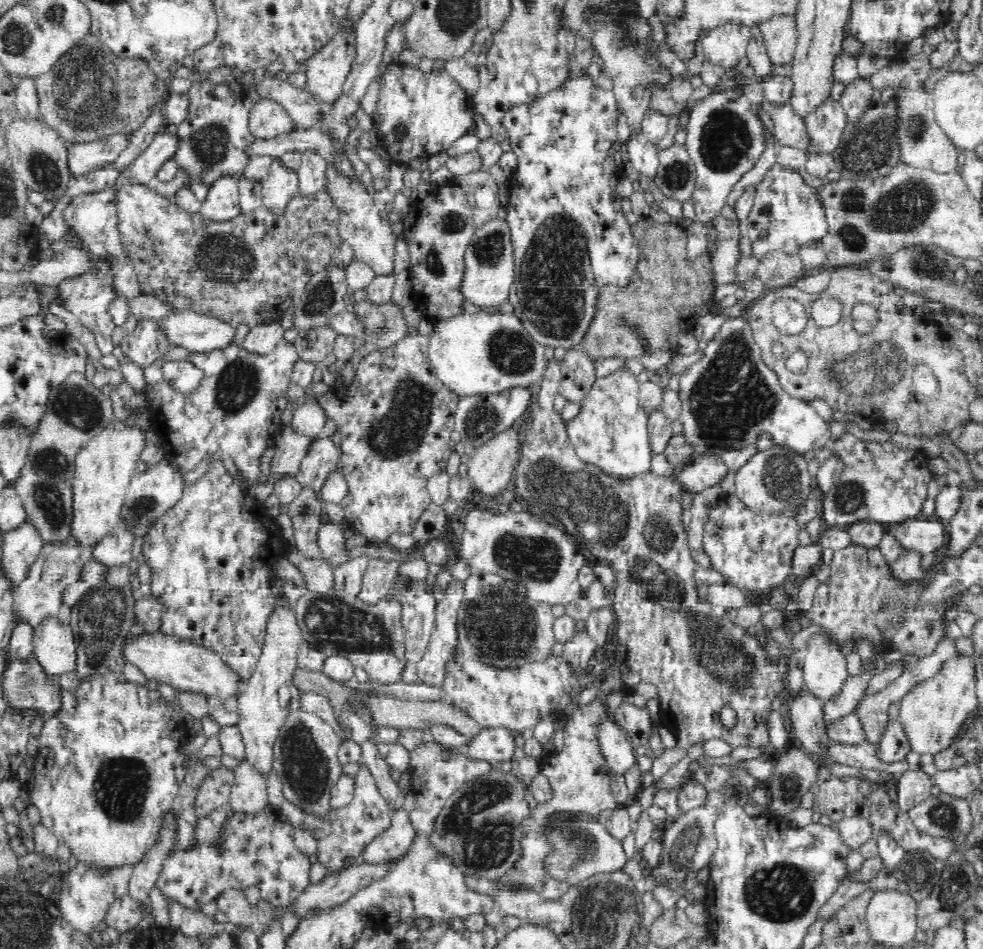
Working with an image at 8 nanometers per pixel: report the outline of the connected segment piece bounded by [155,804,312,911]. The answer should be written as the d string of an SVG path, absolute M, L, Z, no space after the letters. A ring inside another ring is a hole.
M270 804L253 818L233 813L226 822L226 834L224 840L218 844L218 848L201 842L196 848L168 855L155 882L156 888L166 898L168 904L175 902L193 911L200 911L204 904L216 901L217 896L225 888L236 887L238 890L244 890L249 886L257 886L261 890L261 898L269 904L282 909L290 907L310 885L310 866L312 866L309 856L302 853L294 843L293 832L294 827L290 825L286 816Z

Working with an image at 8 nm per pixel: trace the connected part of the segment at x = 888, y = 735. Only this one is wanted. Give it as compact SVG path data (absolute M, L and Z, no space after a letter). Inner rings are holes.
M898 717L888 719L880 740L875 744L875 757L884 764L892 764L906 761L906 756L912 751L902 722Z

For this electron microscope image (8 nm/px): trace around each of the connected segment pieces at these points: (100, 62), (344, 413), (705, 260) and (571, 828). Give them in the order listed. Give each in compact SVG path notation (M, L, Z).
M90 42L90 45L84 43L75 45L68 52L64 53L60 60L46 72L36 78L36 90L38 91L39 98L39 111L40 116L50 125L53 129L63 137L68 143L86 143L98 141L102 136L124 135L130 137L137 128L142 126L144 120L151 111L151 106L160 100L165 99L167 91L165 89L165 82L156 77L154 70L151 68L151 63L146 58L122 58L116 56L114 53L106 49L100 42Z
M418 332L404 336L395 345L383 349L371 348L360 359L354 379L344 388L338 402L324 400L324 396L318 400L326 416L340 428L341 456L337 468L344 473L349 487L341 502L345 521L368 542L377 545L383 545L392 534L411 535L416 530L418 519L432 503L428 482L430 478L445 472L450 452L453 451L448 444L452 442L460 396L442 384L430 362L428 350L429 337Z
M649 216L631 225L631 231L637 238L641 248L637 270L629 278L626 286L607 285L600 288L596 310L590 326L584 333L581 346L586 349L588 356L593 359L604 358L639 358L642 354L656 352L656 350L674 350L678 345L678 338L682 334L692 331L698 320L706 316L710 305L714 304L714 292L718 292L711 270L711 254L702 252L698 256L690 256L688 252L688 235L683 223L657 223Z
M556 816L558 822L554 824L550 839L554 841L554 854L546 858L546 871L558 882L576 885L590 876L601 872L616 872L622 870L628 860L622 841L614 838L601 824L590 824L584 820L568 819Z

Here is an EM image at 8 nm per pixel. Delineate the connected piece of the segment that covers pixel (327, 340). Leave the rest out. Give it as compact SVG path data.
M326 324L298 333L293 344L300 359L321 366L326 355L333 352L337 335L330 324Z

